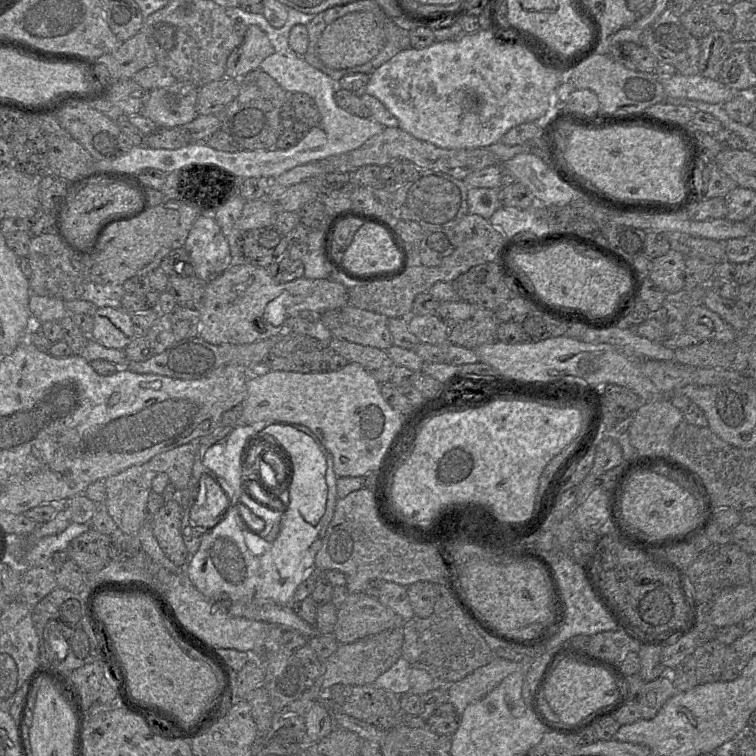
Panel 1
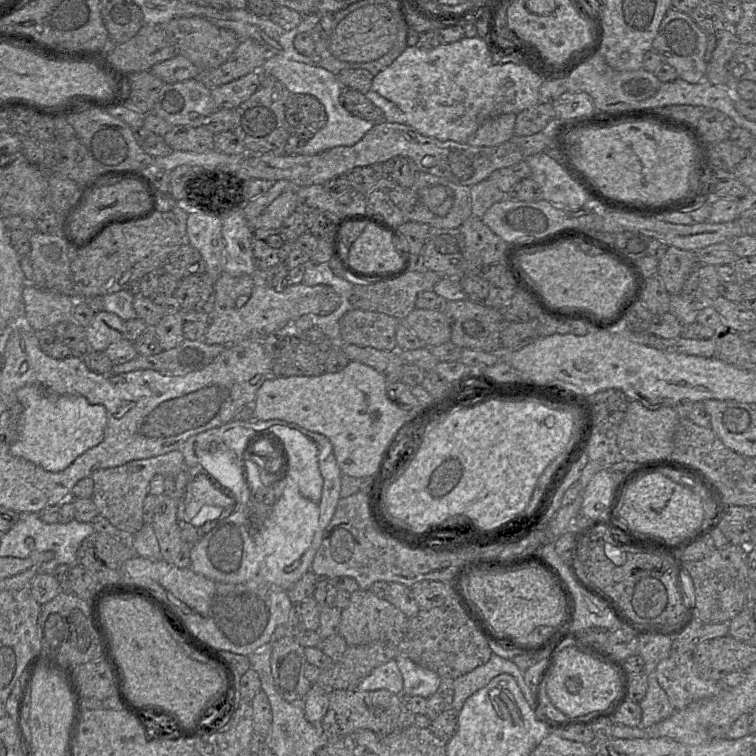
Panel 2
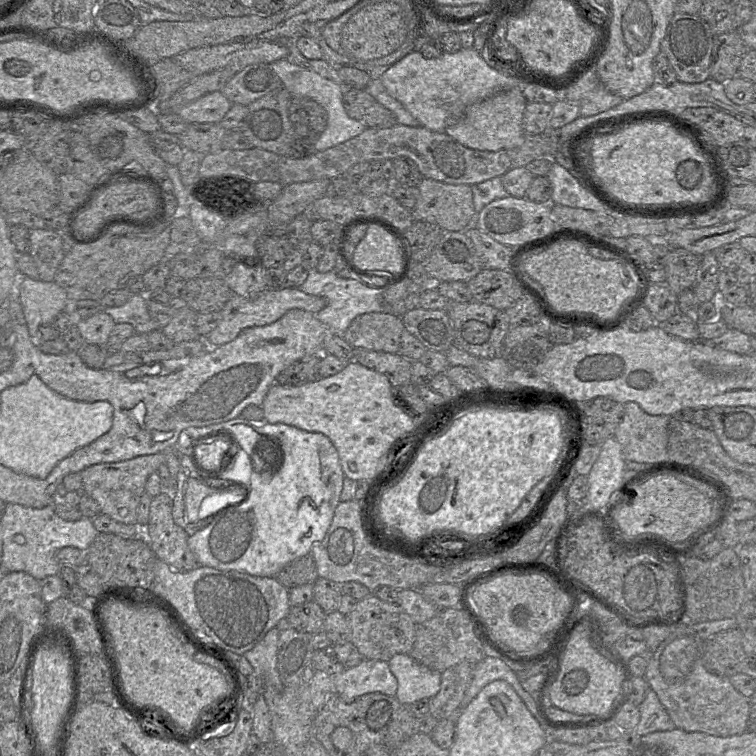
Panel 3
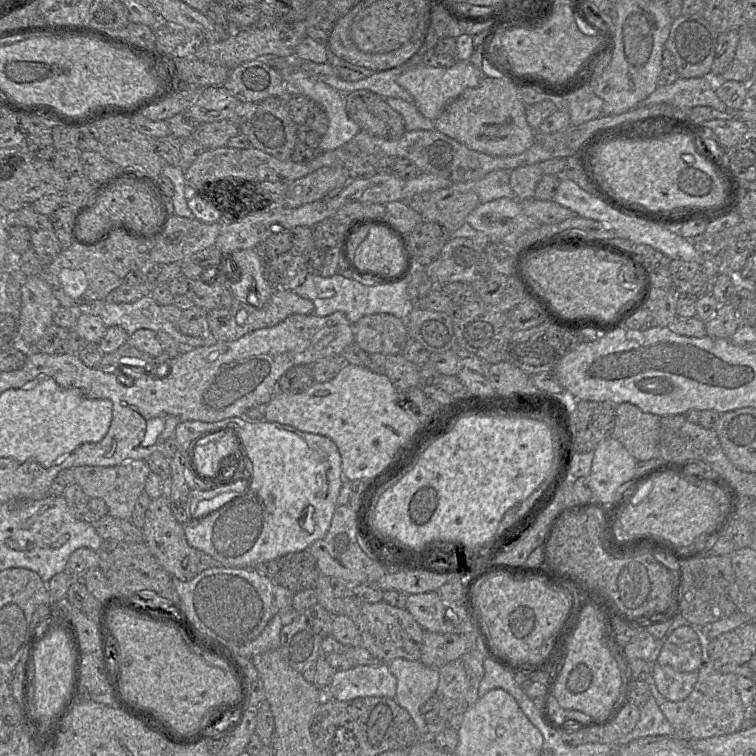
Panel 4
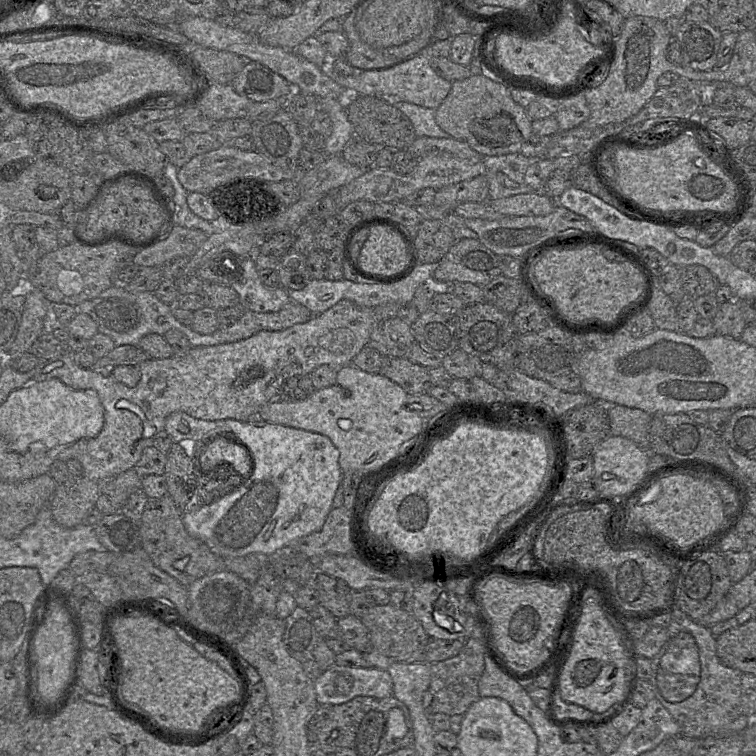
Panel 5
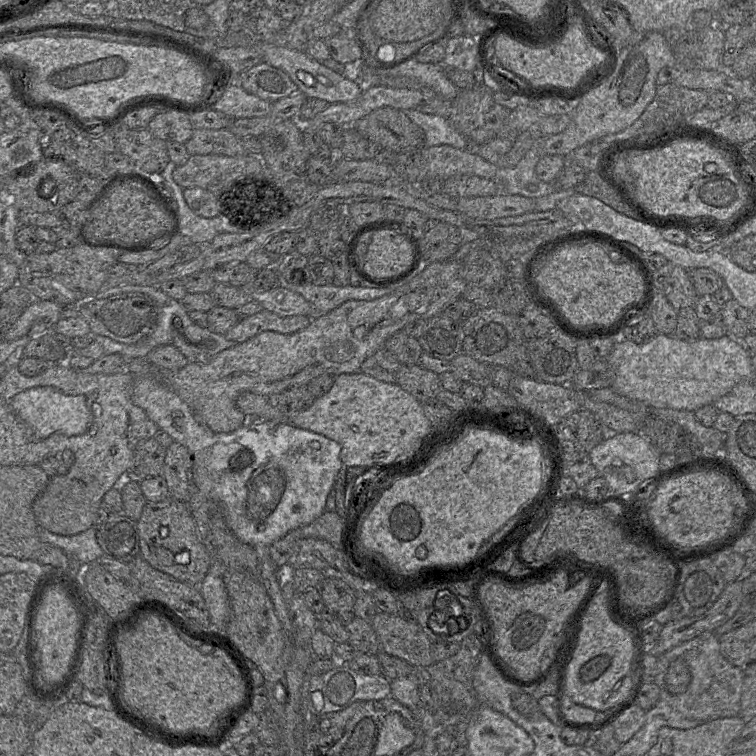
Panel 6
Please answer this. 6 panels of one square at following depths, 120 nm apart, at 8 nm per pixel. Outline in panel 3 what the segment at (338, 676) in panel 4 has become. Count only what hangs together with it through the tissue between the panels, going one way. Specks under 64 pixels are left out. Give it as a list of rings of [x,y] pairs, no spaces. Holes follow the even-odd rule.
[[[363,659],[358,665],[330,676],[333,676],[334,692],[346,702],[368,693],[395,696],[398,689],[398,681],[389,663],[382,660]]]

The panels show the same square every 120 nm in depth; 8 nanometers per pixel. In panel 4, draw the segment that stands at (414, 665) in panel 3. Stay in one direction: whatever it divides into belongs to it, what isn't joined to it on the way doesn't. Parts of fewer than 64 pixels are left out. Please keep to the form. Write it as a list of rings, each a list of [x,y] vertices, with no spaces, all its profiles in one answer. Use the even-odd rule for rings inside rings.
[[[404,658],[393,659],[388,665],[390,672],[397,679],[396,702],[409,712],[419,733],[419,740],[431,739],[425,719],[420,713],[420,706],[435,694],[439,680],[439,668],[430,668],[420,660],[406,660]]]

